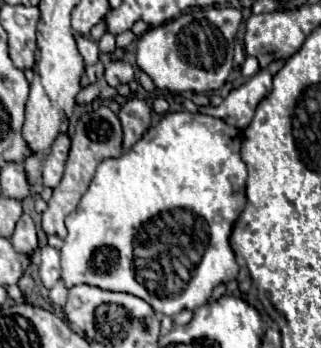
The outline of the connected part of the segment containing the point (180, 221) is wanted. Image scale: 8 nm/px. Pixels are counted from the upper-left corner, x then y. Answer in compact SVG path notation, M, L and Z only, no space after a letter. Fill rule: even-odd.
M180 110L180 112L166 112L160 118L160 122L156 126L150 126L144 132L144 136L122 156L102 160L96 168L96 174L90 182L88 192L82 196L78 208L70 216L66 216L68 236L64 238L64 246L60 250L62 252L62 280L64 280L64 284L68 288L72 288L76 284L92 284L92 286L112 290L112 292L126 292L126 294L142 298L158 314L166 314L166 316L174 316L182 310L194 310L198 306L204 306L210 300L214 286L234 280L240 270L236 264L234 252L230 250L230 244L228 244L230 230L232 230L232 226L242 210L242 202L244 202L246 164L240 160L240 142L242 142L240 130L234 126L228 126L224 120L208 116L208 114L192 114L192 112Z

